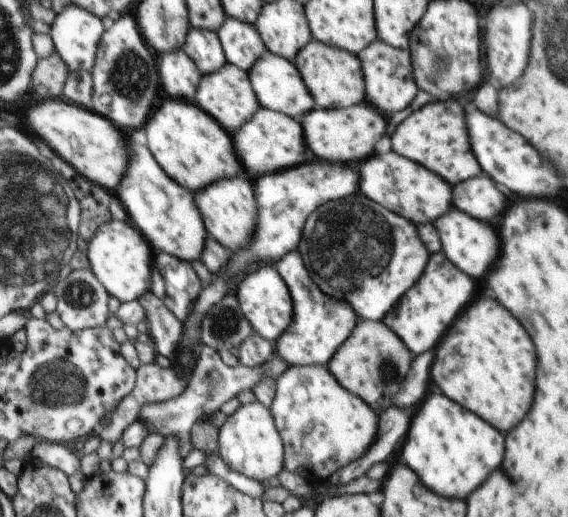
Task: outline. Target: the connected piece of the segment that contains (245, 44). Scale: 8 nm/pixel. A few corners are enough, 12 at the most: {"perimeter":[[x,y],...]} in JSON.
{"perimeter":[[227,16],[217,34],[228,63],[250,70],[267,51],[256,27]]}

